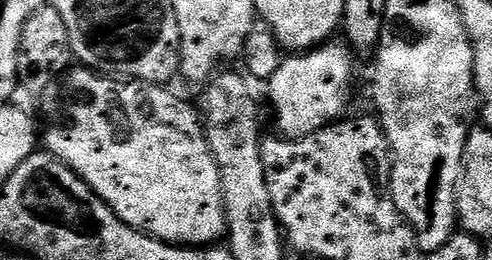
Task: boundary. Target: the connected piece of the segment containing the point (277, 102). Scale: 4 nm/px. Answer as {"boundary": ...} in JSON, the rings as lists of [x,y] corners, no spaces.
{"boundary":[[[326,43],[315,49],[308,50],[304,55],[289,55],[284,58],[275,71],[275,75],[267,82],[269,97],[273,100],[273,109],[277,112],[277,125],[280,136],[286,139],[306,137],[318,133],[326,125],[336,122],[341,113],[349,105],[349,96],[353,93],[353,57],[355,53],[348,44],[333,45]]]}

